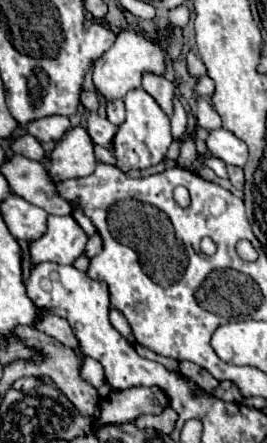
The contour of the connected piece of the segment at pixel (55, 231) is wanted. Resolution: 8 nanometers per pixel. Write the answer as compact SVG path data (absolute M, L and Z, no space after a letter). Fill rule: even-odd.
M49 216L47 234L29 244L33 264L41 262L57 262L57 264L73 264L87 246L89 236L83 228L69 216Z

